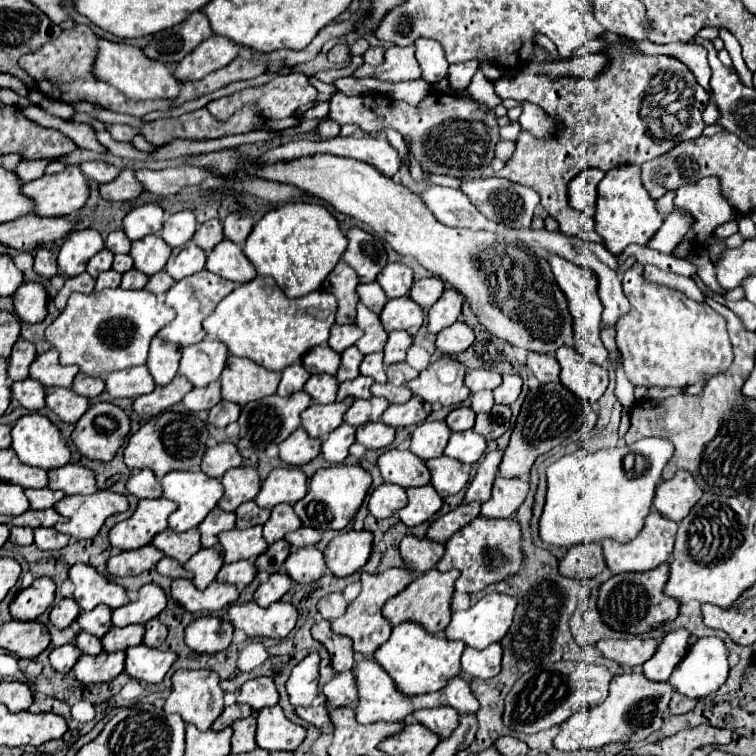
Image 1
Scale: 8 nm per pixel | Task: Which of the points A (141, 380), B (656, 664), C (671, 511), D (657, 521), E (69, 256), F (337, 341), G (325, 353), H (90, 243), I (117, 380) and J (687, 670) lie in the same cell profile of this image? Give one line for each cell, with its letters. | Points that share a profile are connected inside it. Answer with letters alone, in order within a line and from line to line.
A I
B
C
D
E H
F
G
J

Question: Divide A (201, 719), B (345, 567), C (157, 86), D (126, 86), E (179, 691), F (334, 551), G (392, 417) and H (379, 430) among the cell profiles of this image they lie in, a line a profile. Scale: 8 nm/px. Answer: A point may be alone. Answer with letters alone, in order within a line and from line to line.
A E
B F
C D
G
H

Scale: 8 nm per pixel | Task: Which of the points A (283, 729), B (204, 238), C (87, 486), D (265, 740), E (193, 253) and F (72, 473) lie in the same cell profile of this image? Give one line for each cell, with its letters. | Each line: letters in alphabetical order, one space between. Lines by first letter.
A D
B
C F
E

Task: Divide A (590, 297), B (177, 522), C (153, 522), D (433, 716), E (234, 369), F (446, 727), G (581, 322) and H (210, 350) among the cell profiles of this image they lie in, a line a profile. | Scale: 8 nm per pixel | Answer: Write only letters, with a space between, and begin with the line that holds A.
A G
B
C
D F
E
H

